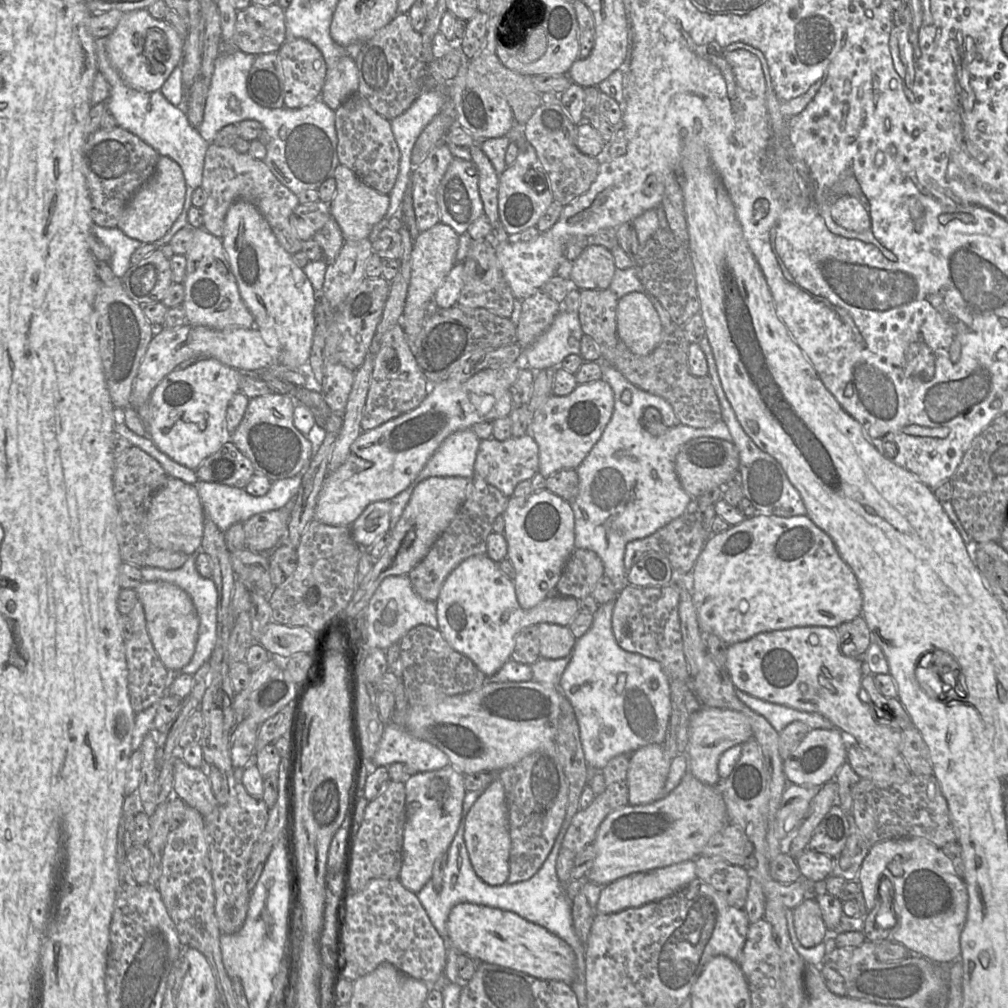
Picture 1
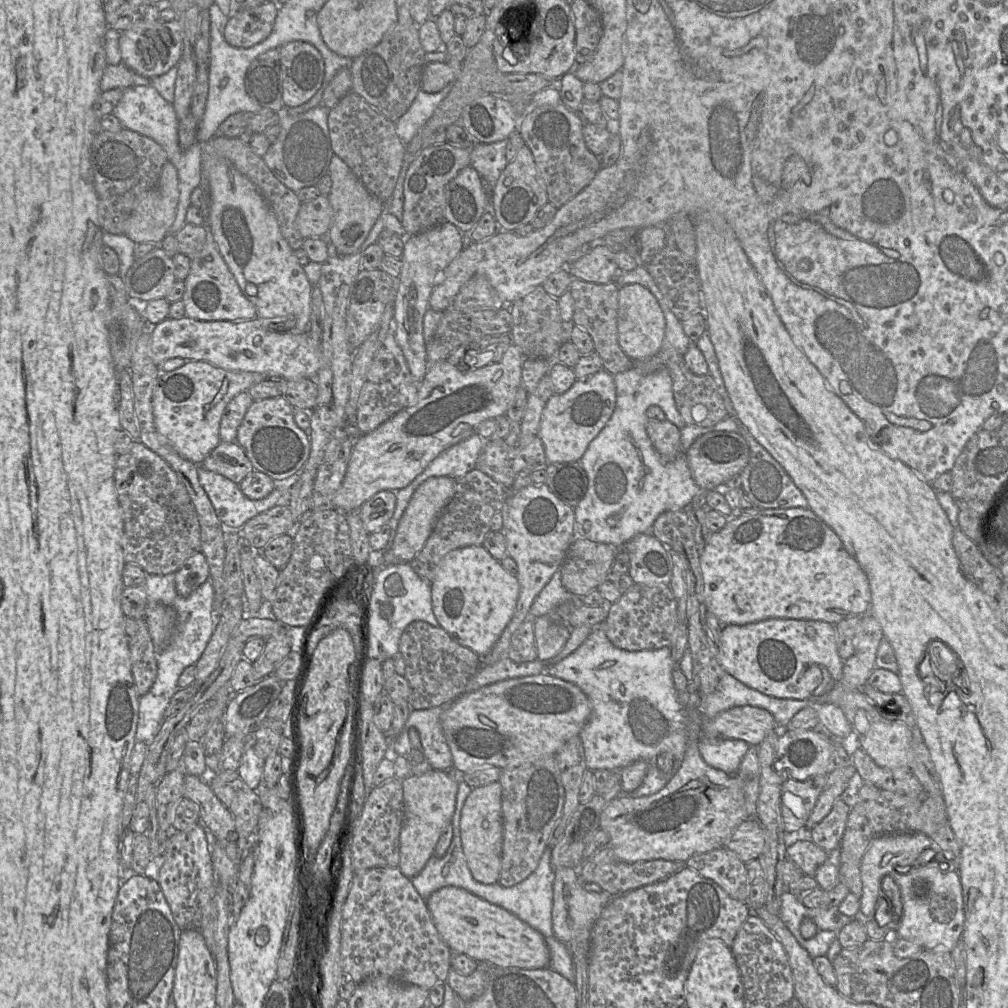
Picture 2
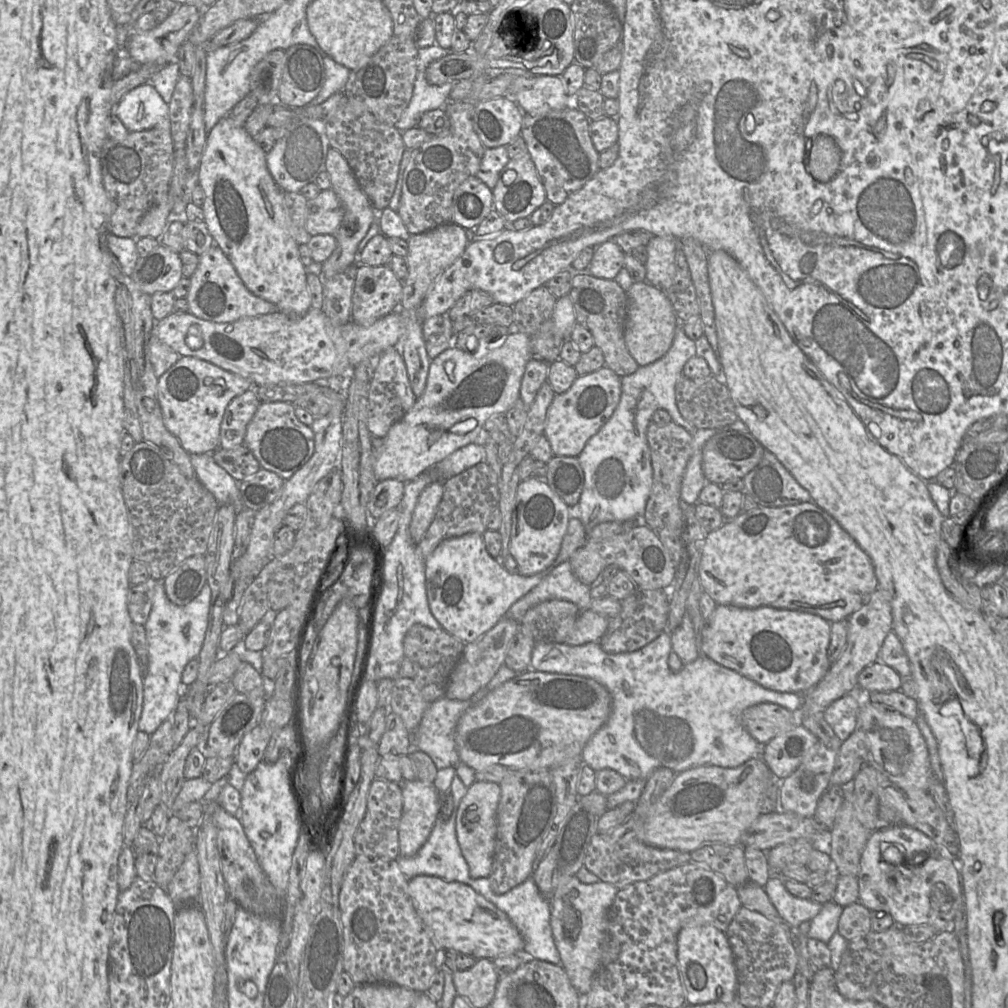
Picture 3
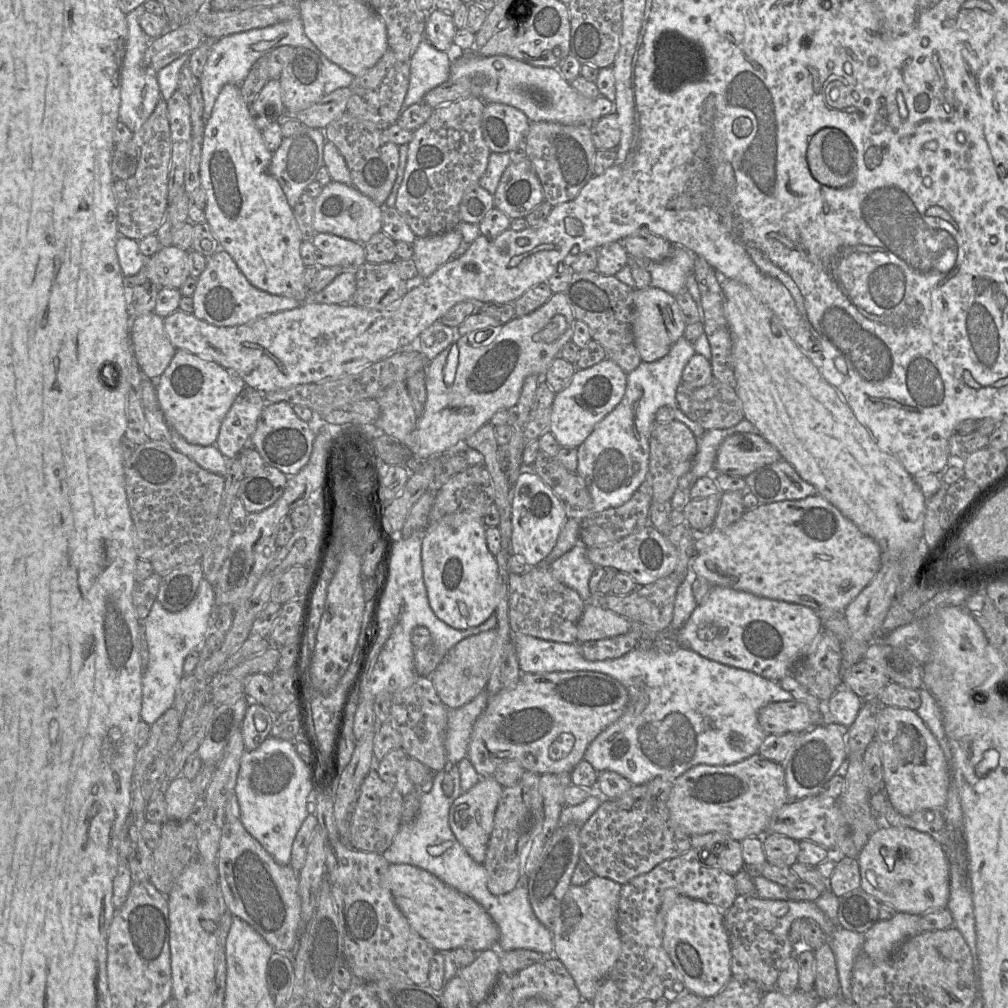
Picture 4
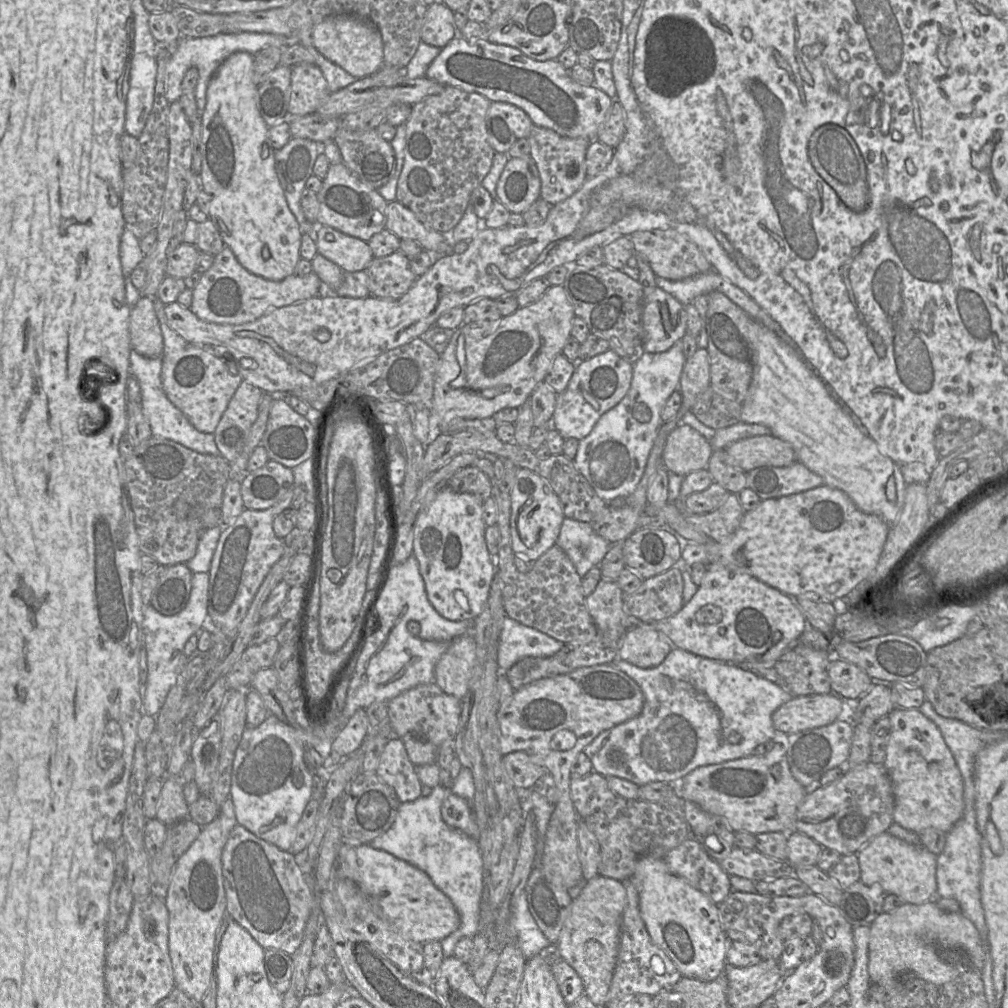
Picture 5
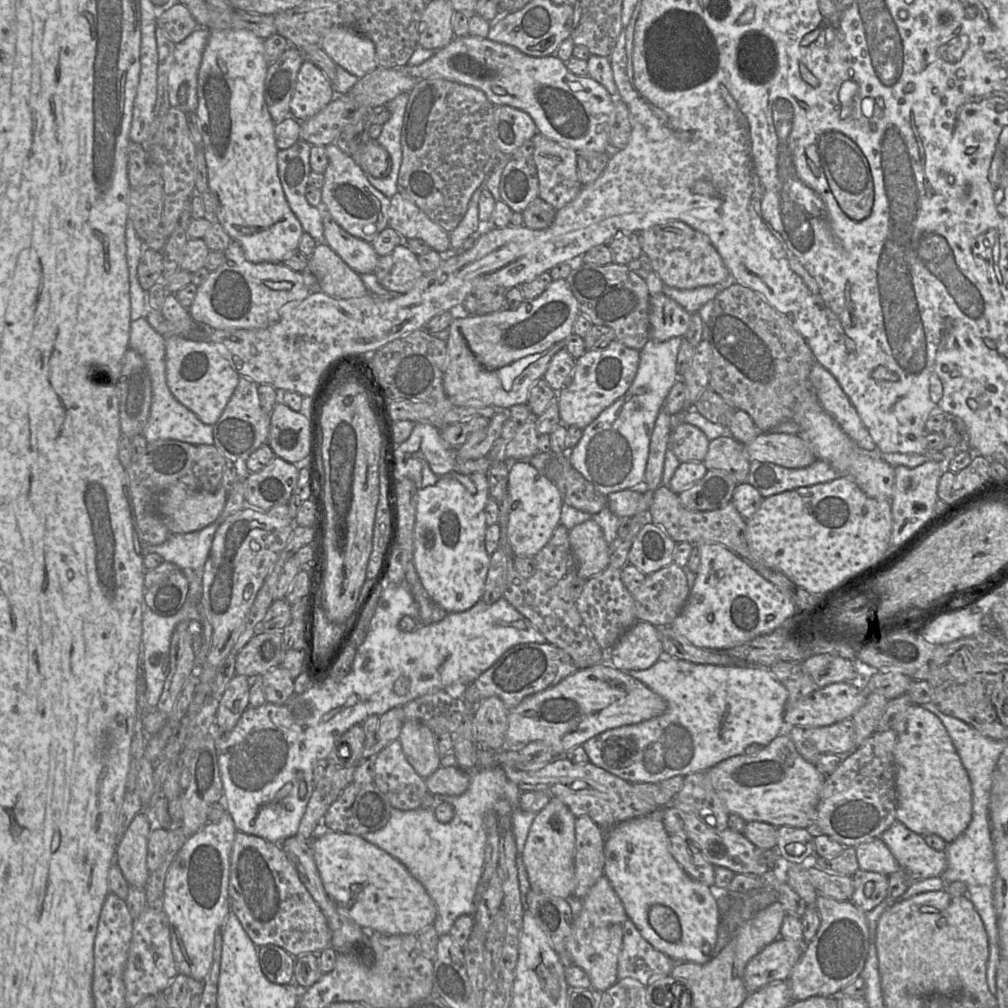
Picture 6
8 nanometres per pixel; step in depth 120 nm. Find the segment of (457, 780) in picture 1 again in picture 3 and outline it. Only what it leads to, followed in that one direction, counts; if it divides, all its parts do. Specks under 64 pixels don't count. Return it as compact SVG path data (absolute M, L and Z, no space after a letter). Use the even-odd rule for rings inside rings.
M416 779L401 784L403 810L399 824L400 856L414 856L427 841L440 811L433 784Z

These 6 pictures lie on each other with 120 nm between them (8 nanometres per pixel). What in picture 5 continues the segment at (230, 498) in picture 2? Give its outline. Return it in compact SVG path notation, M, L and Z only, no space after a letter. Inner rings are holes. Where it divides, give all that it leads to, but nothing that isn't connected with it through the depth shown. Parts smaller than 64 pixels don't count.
M135 350L130 352L131 376L134 376L140 386L142 409L149 422L152 436L175 441L198 453L220 455L212 433L198 431L187 417L168 399L162 384L162 358L148 358Z

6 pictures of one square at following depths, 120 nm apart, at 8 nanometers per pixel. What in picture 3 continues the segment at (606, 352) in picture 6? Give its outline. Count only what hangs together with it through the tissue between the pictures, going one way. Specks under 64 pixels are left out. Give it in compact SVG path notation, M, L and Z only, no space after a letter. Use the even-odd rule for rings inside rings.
M604 366L595 372L576 378L564 393L552 400L546 416L544 436L554 456L577 457L587 441L595 435L612 416L621 397L621 377Z

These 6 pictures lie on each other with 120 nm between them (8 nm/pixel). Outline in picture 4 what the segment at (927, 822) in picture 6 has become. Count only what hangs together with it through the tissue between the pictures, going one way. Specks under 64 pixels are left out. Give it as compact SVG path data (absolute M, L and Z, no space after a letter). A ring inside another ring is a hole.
M880 705L874 741L878 744L883 767L883 791L891 805L902 815L911 815L925 809L944 810L951 772L939 742L916 711Z

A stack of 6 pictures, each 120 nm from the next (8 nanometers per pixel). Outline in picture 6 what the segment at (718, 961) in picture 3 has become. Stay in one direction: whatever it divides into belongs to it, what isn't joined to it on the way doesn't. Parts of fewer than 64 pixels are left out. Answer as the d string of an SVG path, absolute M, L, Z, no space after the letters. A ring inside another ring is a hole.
M661 811L629 819L609 828L604 843L604 875L610 880L621 899L626 914L641 935L658 951L674 962L708 962L714 949L720 924L718 894L713 887L693 879L673 857L670 850L669 833L664 828Z

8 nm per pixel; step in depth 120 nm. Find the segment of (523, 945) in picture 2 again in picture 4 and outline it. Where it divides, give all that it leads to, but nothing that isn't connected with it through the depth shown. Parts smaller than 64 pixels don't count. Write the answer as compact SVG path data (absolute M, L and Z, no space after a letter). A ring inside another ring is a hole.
M390 864L387 885L411 928L434 950L445 952L467 948L479 953L496 947L499 929L485 909L432 873L409 864Z

